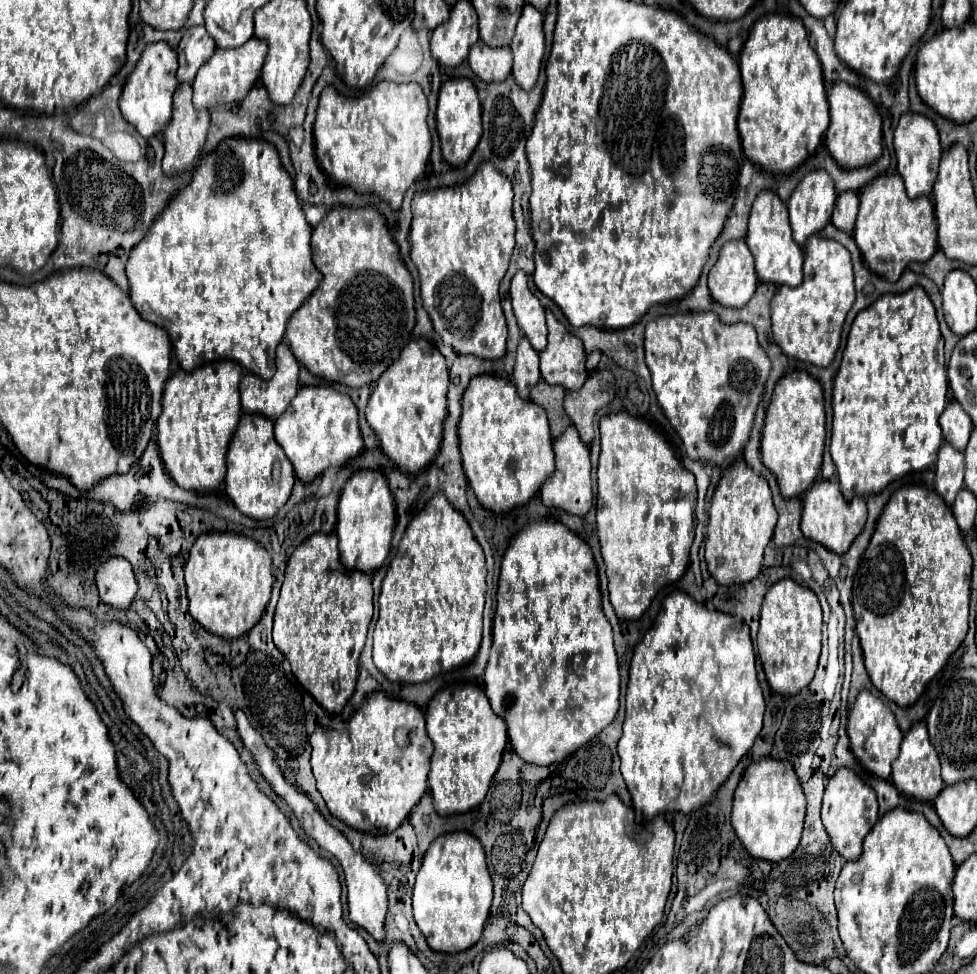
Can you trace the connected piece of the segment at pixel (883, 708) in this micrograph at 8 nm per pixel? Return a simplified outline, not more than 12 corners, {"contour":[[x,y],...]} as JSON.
{"contour":[[860,690],[848,736],[854,756],[888,780],[902,730],[892,710]]}

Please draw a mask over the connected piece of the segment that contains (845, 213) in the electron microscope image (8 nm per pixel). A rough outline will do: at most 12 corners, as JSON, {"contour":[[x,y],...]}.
{"contour":[[838,194],[832,224],[852,234],[858,194]]}

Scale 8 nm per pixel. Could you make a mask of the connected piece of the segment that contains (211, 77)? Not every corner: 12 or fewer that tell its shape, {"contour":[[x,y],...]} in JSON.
{"contour":[[268,44],[216,50],[196,74],[194,108],[238,106]]}

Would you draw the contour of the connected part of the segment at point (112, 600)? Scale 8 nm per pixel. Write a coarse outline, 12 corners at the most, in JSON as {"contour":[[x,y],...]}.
{"contour":[[128,560],[100,562],[94,582],[100,600],[128,608],[138,592]]}

